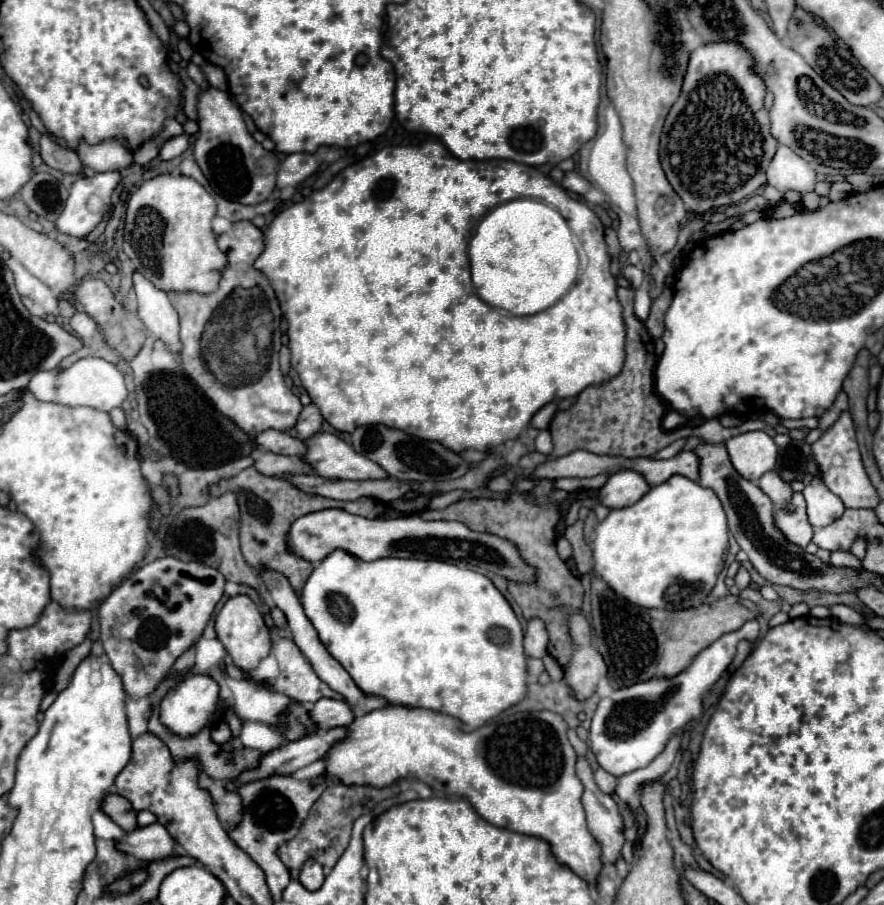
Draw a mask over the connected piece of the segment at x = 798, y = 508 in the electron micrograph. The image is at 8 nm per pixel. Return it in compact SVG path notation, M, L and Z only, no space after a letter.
M801 492L793 494L793 508L795 508L793 512L785 512L785 514L781 514L781 510L777 510L775 524L789 538L789 542L805 548L813 538L813 526L807 520L805 498Z

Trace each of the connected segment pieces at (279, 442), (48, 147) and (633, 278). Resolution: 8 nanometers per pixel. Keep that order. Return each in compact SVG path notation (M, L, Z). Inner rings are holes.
M281 430L261 432L257 436L257 444L269 452L275 452L275 454L287 454L287 456L305 454L305 442L297 436L291 436L289 432L281 432Z
M41 136L41 158L47 166L53 170L59 170L63 174L81 174L83 162L77 158L77 154L69 148L63 148L49 136Z
M631 264L625 266L621 274L631 282L633 288L639 288L643 284L643 280L645 280L645 272L641 268L637 268L637 266L631 266Z

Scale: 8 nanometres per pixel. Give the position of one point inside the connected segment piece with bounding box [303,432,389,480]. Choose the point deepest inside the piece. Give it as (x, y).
(332, 458)

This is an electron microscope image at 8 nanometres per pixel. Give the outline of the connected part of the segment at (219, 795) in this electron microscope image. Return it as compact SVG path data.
M199 772L199 788L207 790L213 796L215 812L223 826L229 830L229 826L237 824L237 818L241 818L241 798L237 798L235 790L229 790L225 786L217 786L213 778L209 778L205 772Z

